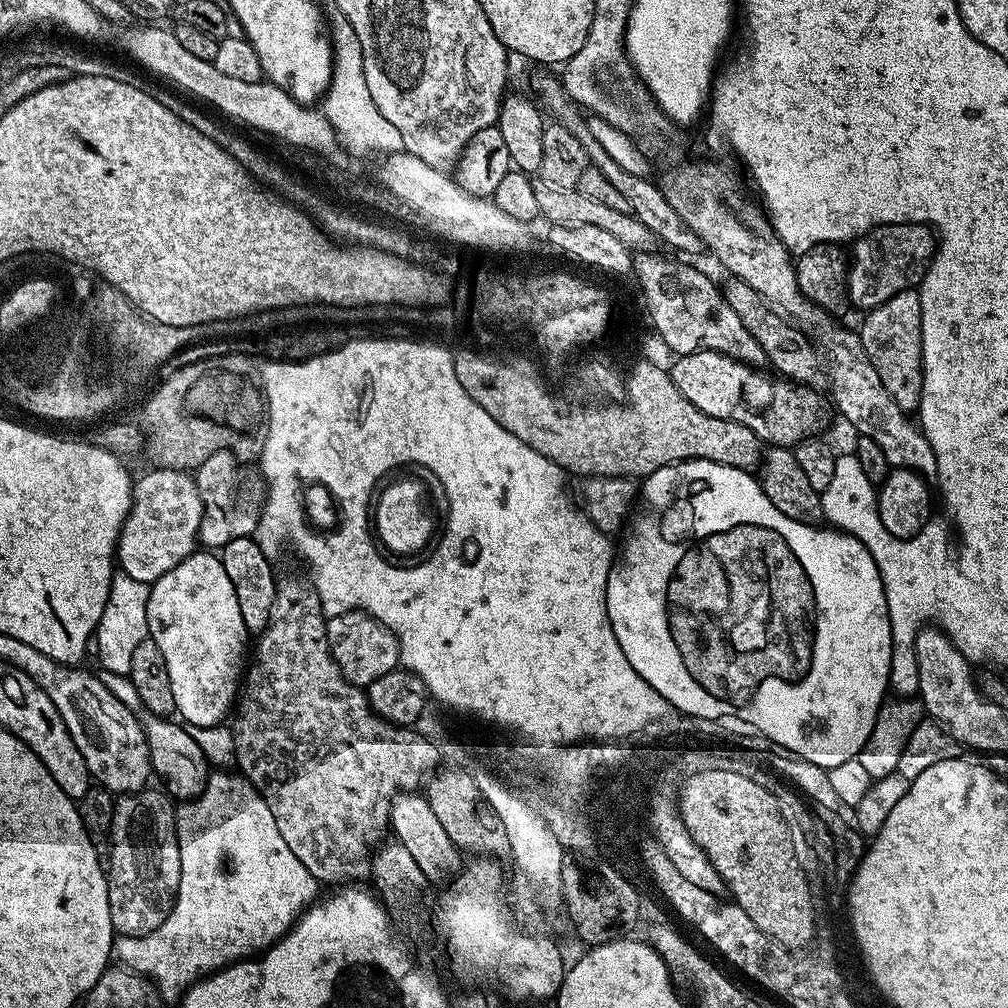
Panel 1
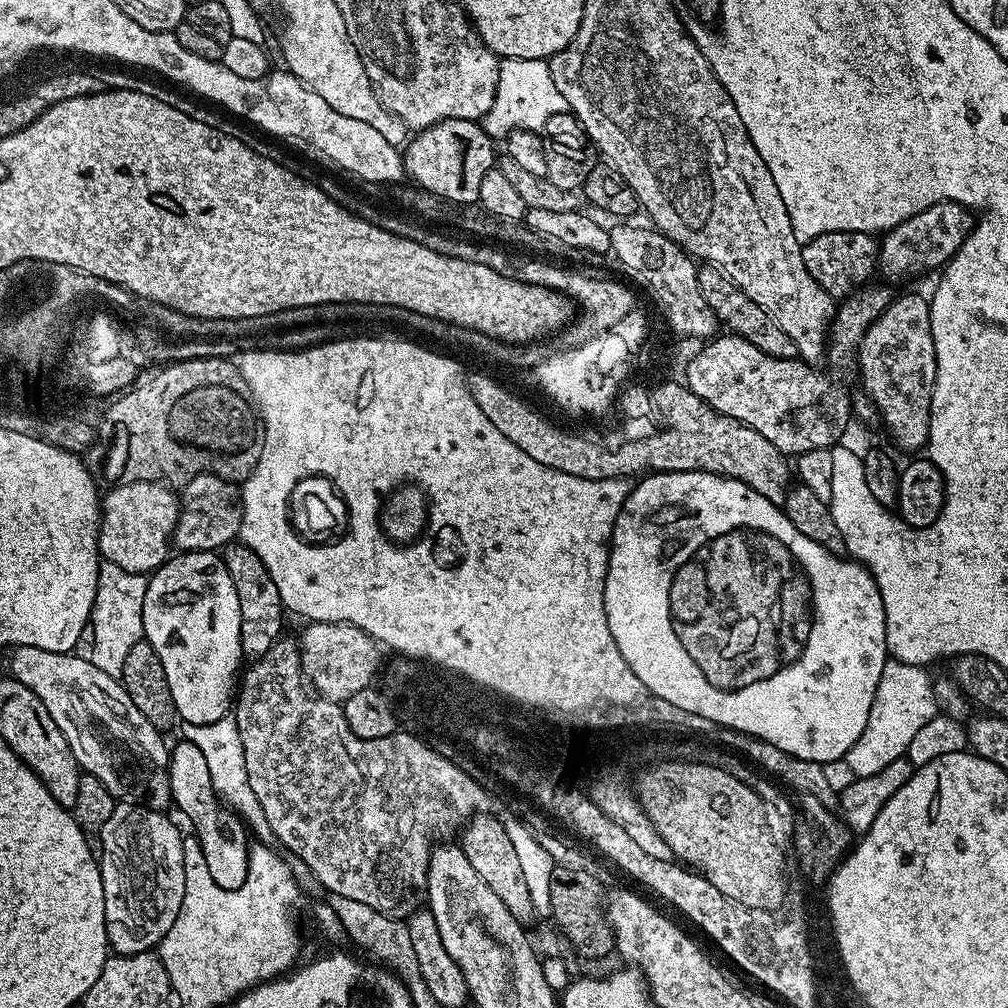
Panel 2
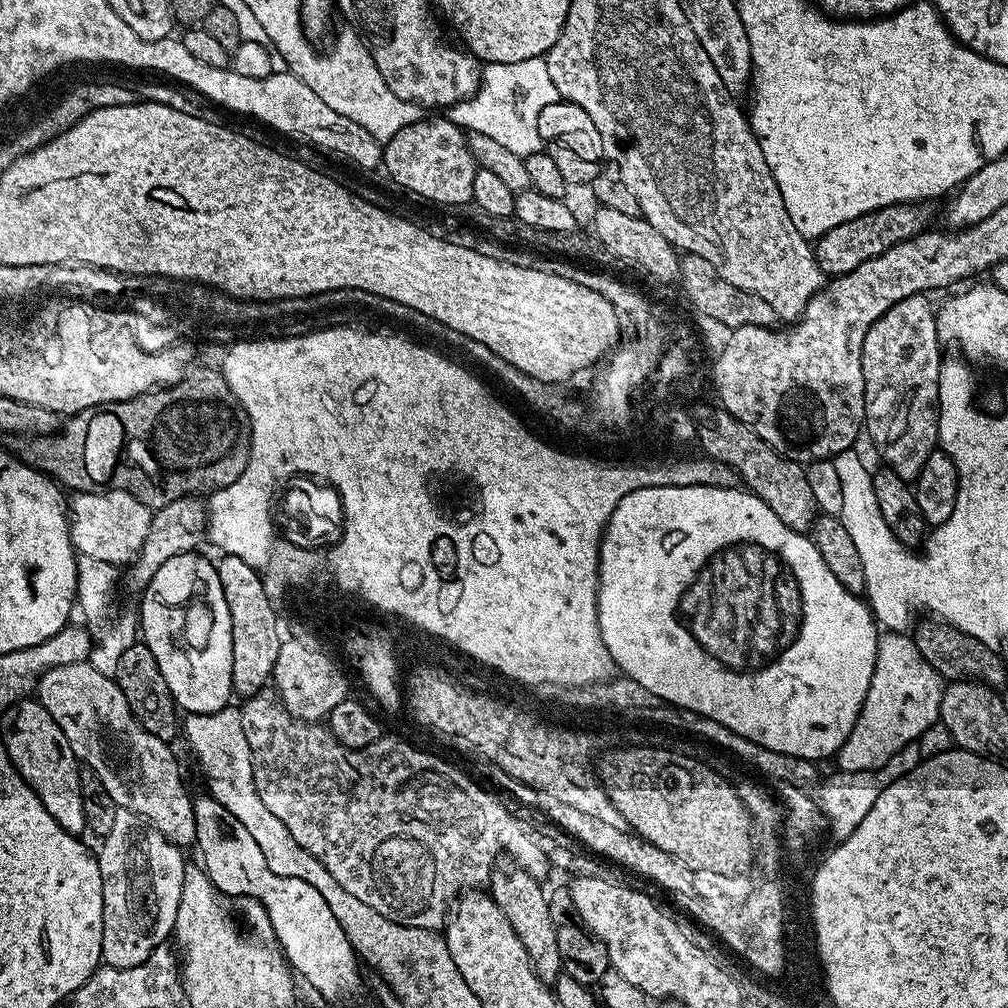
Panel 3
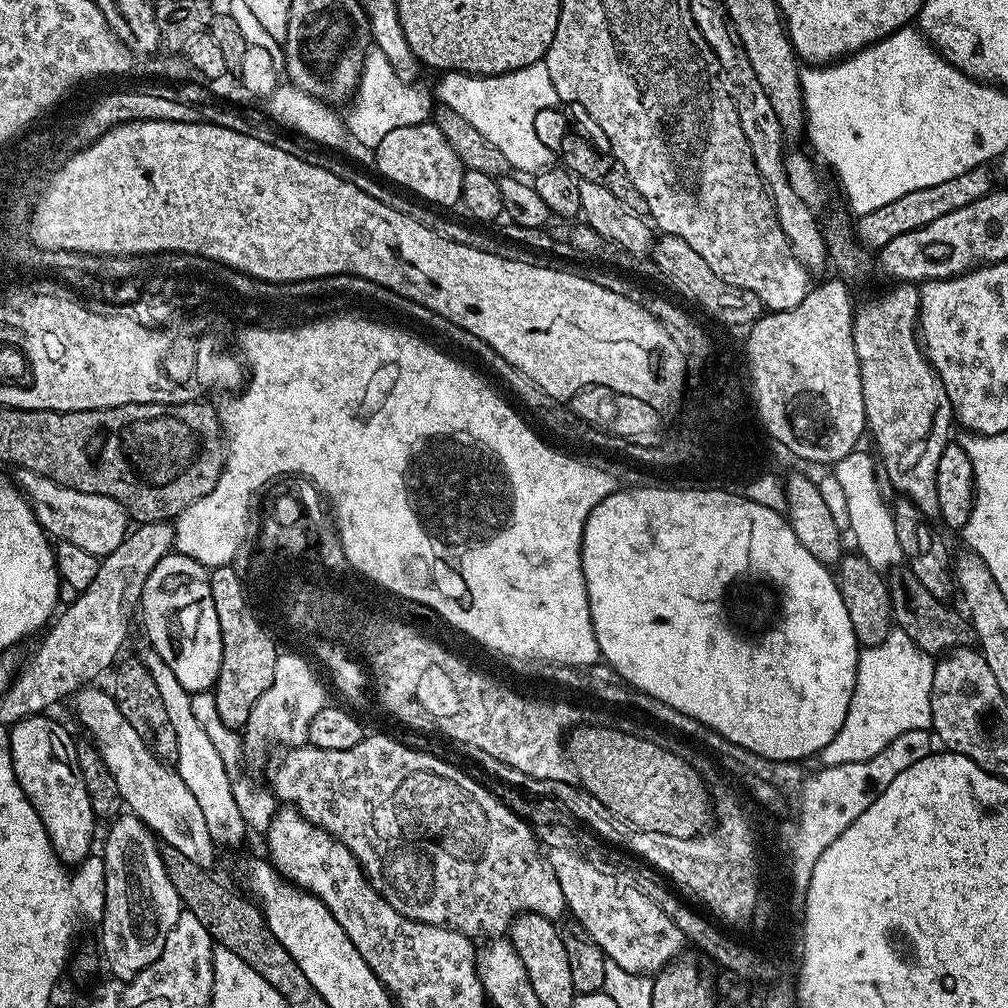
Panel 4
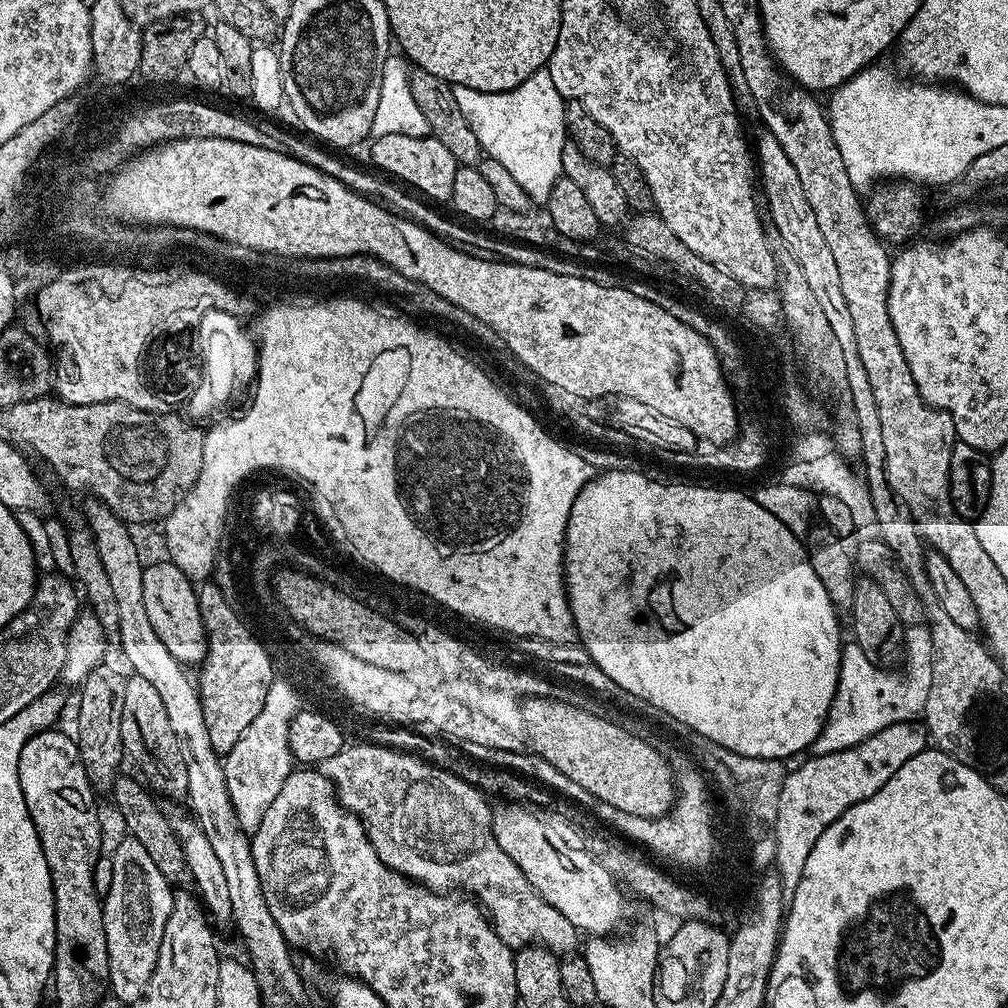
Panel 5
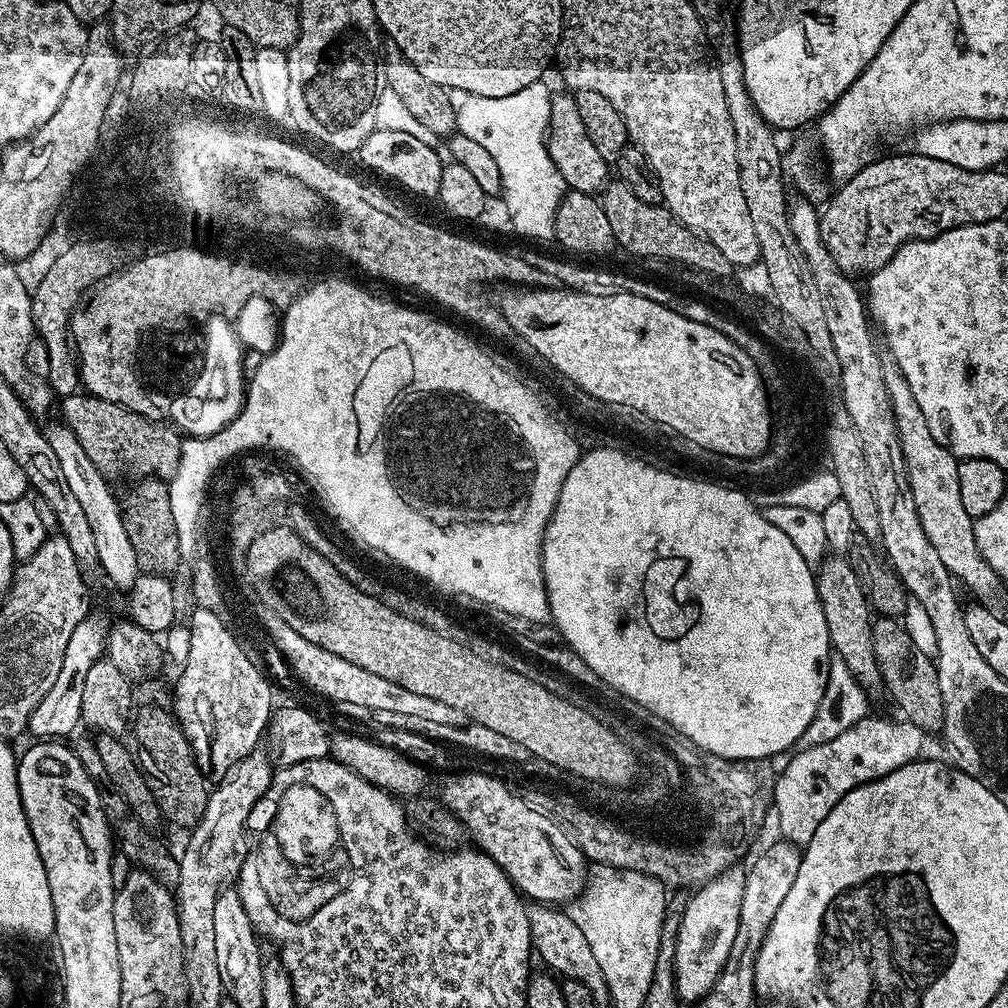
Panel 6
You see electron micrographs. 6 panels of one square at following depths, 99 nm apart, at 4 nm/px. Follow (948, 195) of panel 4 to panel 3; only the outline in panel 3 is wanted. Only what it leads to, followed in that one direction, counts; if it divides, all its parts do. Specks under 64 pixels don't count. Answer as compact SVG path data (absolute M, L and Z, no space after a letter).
M909 200L907 204L882 206L834 226L834 230L826 230L826 234L818 237L814 244L821 272L828 278L841 276L854 270L854 266L862 266L862 262L890 250L890 246L927 231L933 225L932 219L938 216L938 208L936 212L933 204L927 200Z

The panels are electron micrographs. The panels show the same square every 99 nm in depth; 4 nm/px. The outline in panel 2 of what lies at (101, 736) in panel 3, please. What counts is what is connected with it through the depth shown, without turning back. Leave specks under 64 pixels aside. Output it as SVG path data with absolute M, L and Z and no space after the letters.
M22 646L11 649L7 653L8 668L12 679L22 682L26 690L34 690L46 706L46 711L50 713L50 718L54 718L58 730L70 742L70 750L74 754L77 764L87 775L98 778L110 794L121 801L128 802L132 796L132 772L136 775L136 780L140 783L140 796L144 807L153 810L167 809L167 804L173 803L170 782L168 781L168 758L170 755L169 745L164 745L161 729L150 726L146 722L146 717L142 715L142 710L130 702L130 694L126 694L123 683L119 679L110 677L103 670L98 670L87 655L76 656L72 652L51 652L42 650L34 646Z

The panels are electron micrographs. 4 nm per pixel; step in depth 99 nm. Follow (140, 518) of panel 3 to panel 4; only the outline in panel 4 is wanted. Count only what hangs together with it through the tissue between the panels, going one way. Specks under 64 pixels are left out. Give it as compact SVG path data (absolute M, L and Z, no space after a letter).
M25 468L15 469L14 480L45 533L57 541L65 540L88 554L103 558L118 550L130 531L128 511L114 498L67 488Z

